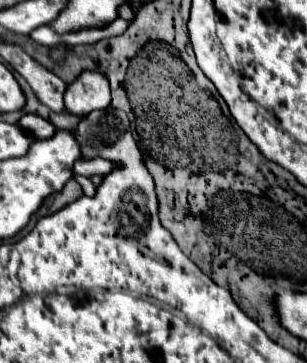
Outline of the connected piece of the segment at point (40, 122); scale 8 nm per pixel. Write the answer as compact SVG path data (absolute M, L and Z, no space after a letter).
M25 114L21 120L19 120L19 128L27 130L33 138L37 140L43 140L43 138L51 138L55 134L55 126L51 122L47 122L45 118L41 116L35 116L35 114Z

